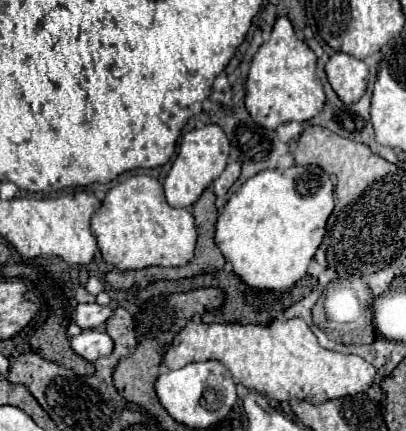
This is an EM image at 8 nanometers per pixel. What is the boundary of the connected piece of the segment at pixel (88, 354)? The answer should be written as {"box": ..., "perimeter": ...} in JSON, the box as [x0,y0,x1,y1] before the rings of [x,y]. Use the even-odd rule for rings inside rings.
{"box":[70,328,112,362],"perimeter":[[[102,328],[82,330],[80,336],[70,338],[70,346],[84,360],[96,362],[100,356],[108,356],[112,352],[112,338]]]}

